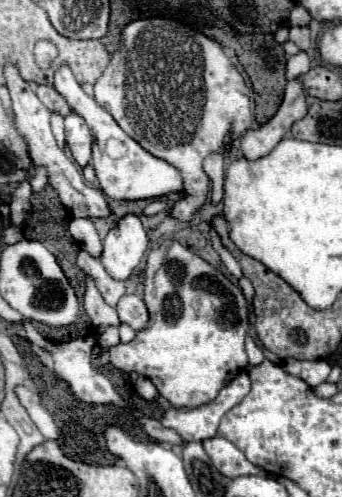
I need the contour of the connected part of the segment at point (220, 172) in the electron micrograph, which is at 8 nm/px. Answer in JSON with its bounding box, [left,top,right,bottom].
[204,154,224,204]

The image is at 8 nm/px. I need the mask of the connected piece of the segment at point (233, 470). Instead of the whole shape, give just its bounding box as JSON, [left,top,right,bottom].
[202,436,268,478]

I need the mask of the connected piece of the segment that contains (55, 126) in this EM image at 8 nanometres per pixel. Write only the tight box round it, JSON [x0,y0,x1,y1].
[52,114,66,148]

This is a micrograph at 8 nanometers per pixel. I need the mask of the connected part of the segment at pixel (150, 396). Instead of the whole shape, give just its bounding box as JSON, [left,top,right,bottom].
[134,376,158,402]

